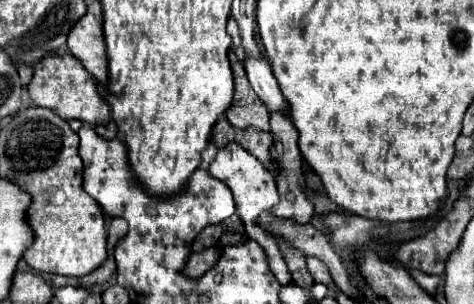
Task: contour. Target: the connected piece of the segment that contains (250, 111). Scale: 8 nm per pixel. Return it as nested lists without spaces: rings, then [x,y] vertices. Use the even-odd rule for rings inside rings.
[[[230,50],[230,64],[232,64],[232,72],[234,72],[234,102],[226,112],[226,118],[230,120],[230,124],[240,130],[246,130],[250,126],[258,128],[258,130],[268,130],[268,118],[270,112],[264,106],[264,102],[256,96],[256,92],[252,90],[246,74],[244,74],[244,66],[242,60],[238,60],[238,56],[234,54],[234,50]]]

